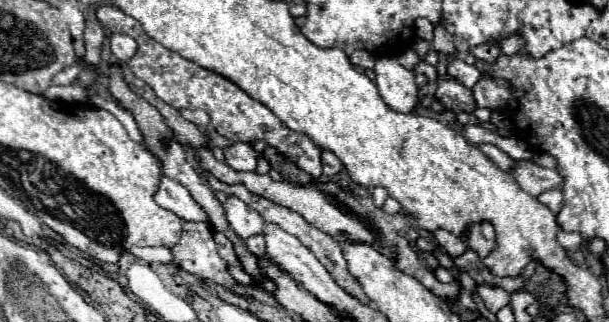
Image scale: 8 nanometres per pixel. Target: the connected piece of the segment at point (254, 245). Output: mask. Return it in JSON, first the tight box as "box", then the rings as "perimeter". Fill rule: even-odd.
{"box":[245,235,265,255],"perimeter":[[[253,235],[253,237],[249,237],[249,239],[245,241],[245,245],[247,245],[247,249],[249,249],[253,255],[263,255],[263,253],[265,253],[265,239],[263,239],[263,235]]]}

